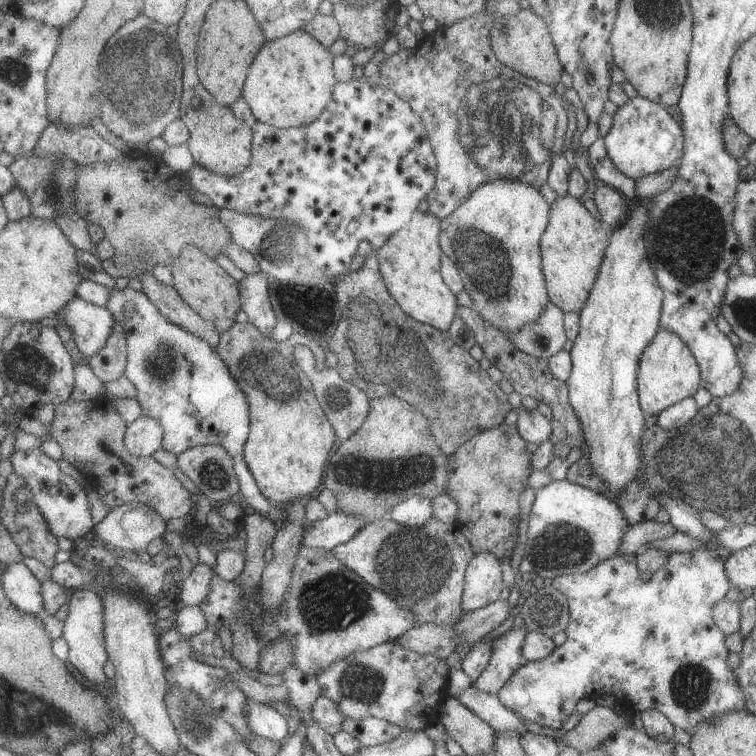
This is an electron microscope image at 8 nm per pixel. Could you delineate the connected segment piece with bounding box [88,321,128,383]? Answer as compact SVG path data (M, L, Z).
M117 321L107 346L89 360L94 373L105 383L119 380L128 367L128 336L124 326Z

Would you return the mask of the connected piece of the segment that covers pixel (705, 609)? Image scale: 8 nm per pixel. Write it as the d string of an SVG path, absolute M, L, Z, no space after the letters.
M713 548L669 554L666 563L652 573L647 582L638 576L635 556L621 554L602 560L583 574L554 578L553 585L568 603L566 639L547 658L520 666L499 691L501 702L525 720L561 729L561 724L575 712L575 704L580 698L595 699L609 694L632 713L658 710L673 726L688 733L699 723L708 723L717 715L745 709L741 689L725 664L729 652L723 643L726 635L711 618L713 604L725 596L730 586L724 562Z

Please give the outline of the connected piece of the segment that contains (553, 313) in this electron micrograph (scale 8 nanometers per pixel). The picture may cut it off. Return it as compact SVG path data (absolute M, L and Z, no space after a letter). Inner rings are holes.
M551 302L539 320L527 323L519 331L509 334L509 338L517 349L549 361L561 350L563 342L567 339L563 315L564 312Z

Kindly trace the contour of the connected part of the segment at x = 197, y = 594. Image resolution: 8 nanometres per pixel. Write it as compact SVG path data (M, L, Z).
M203 562L197 563L188 578L181 584L179 600L185 606L201 606L210 593L214 570Z

